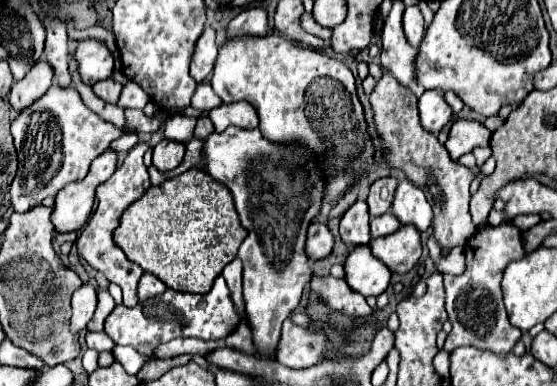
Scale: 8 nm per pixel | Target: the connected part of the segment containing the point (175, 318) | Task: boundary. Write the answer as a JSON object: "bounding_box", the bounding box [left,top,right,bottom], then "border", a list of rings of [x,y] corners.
{"bounding_box":[105,276,239,354],"border":[[[219,276],[213,288],[207,294],[187,294],[173,288],[167,288],[163,294],[139,302],[135,308],[115,306],[115,310],[105,320],[105,334],[115,344],[129,344],[141,354],[153,354],[155,348],[173,338],[199,338],[199,340],[217,340],[225,338],[239,324],[233,302],[229,298],[229,288]]]}

